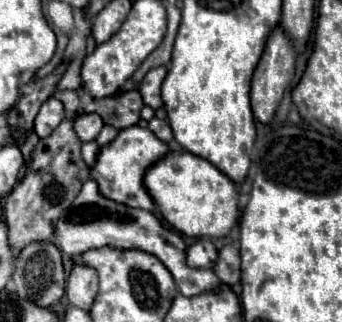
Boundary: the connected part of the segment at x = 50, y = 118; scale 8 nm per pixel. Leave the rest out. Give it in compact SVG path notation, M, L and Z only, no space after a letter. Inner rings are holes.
M48 98L44 104L42 104L42 110L38 112L36 120L34 120L34 130L40 138L48 136L62 120L66 118L64 114L64 108L62 108L62 102L58 102L56 98Z

